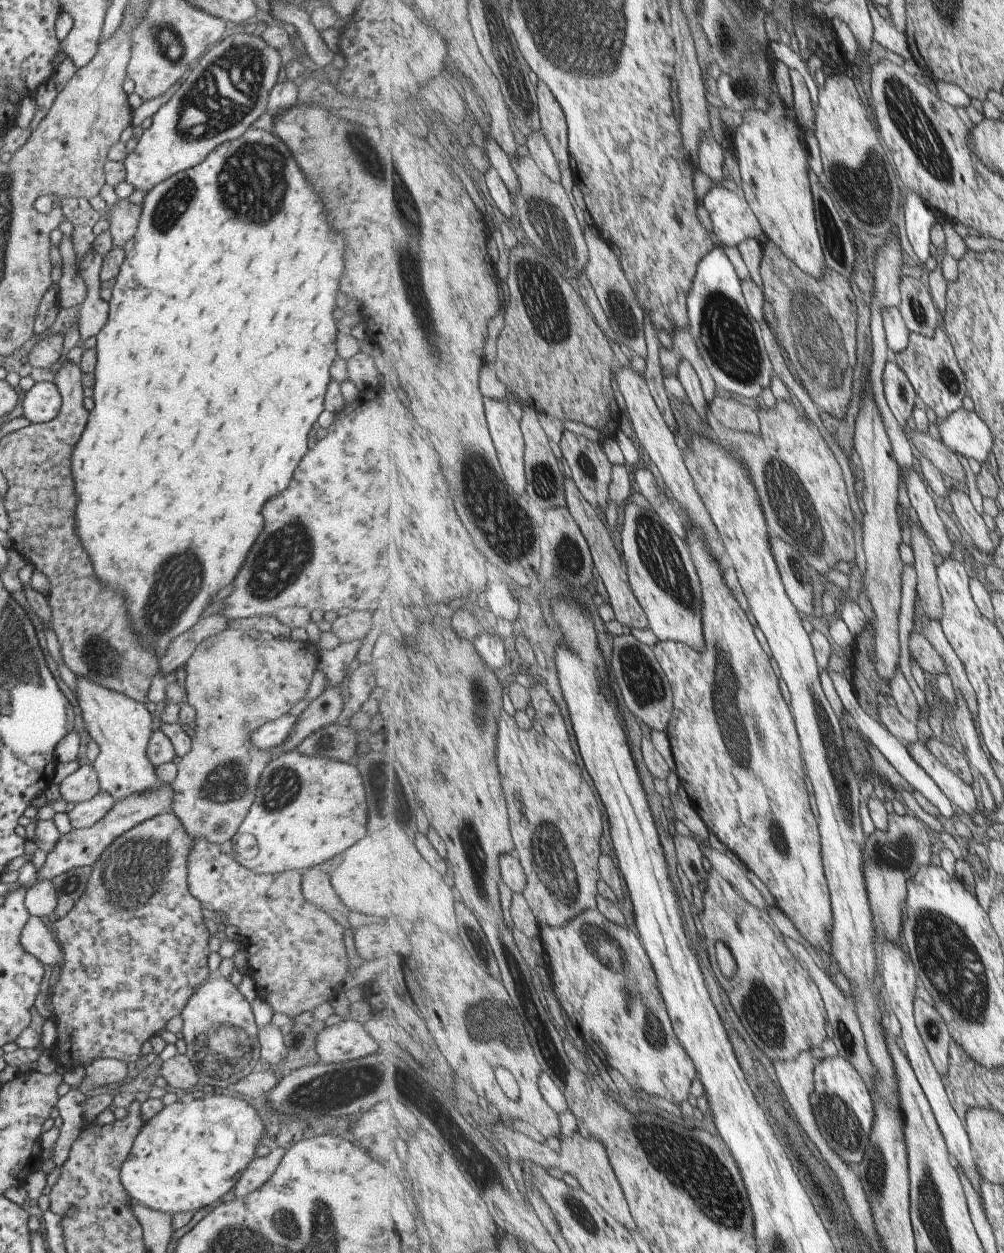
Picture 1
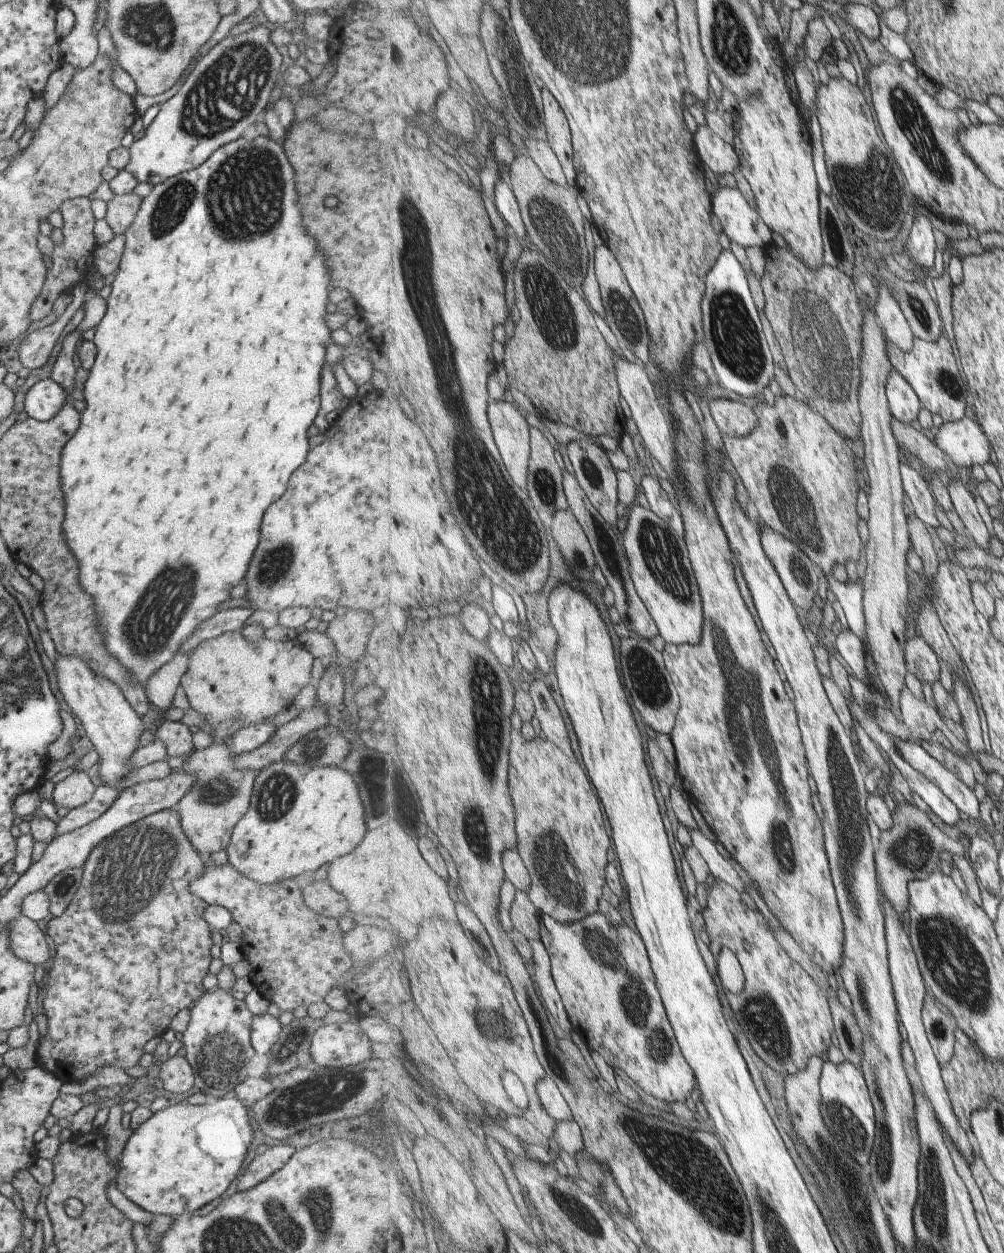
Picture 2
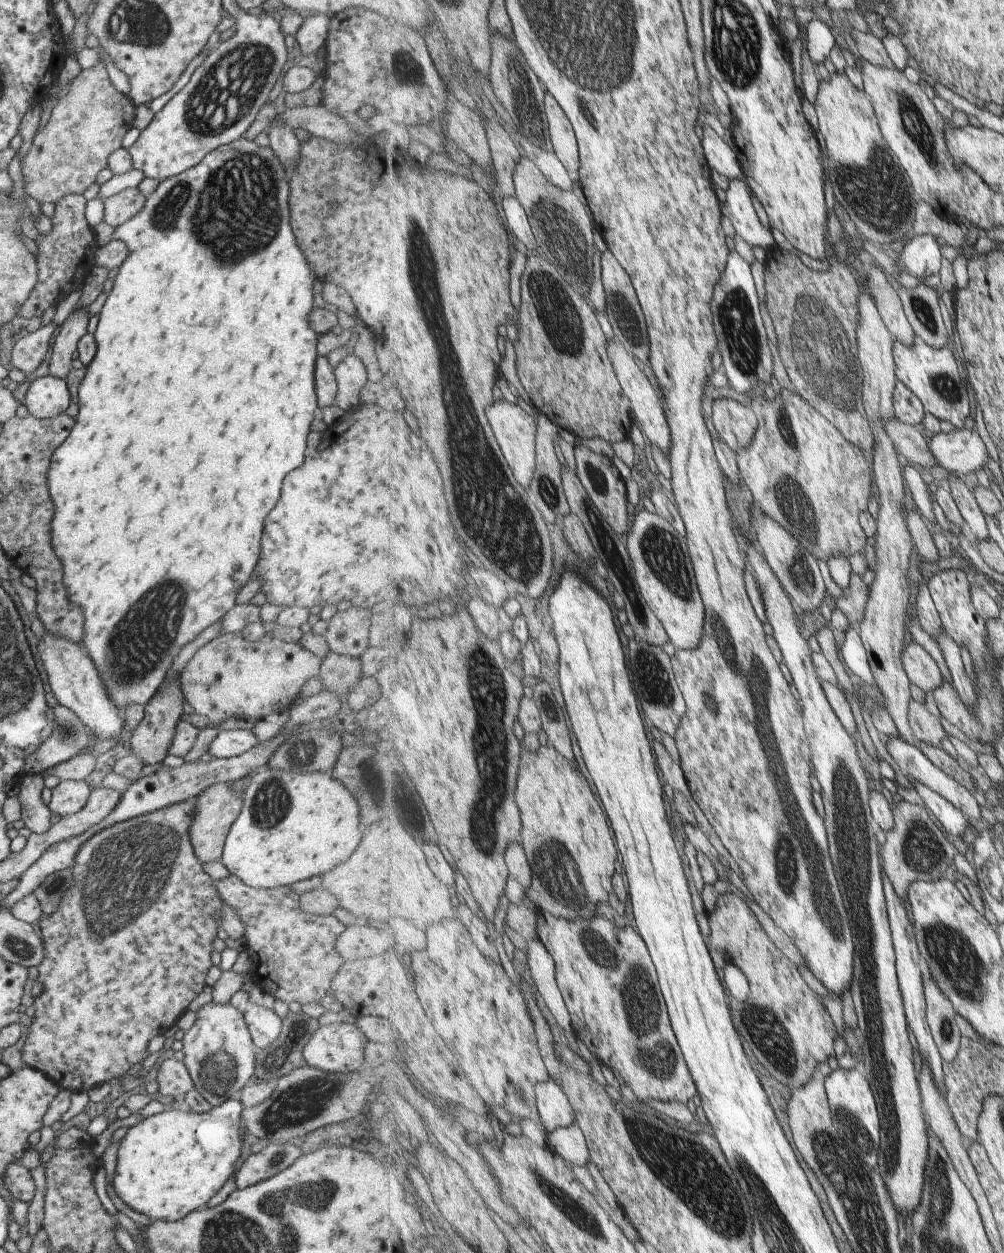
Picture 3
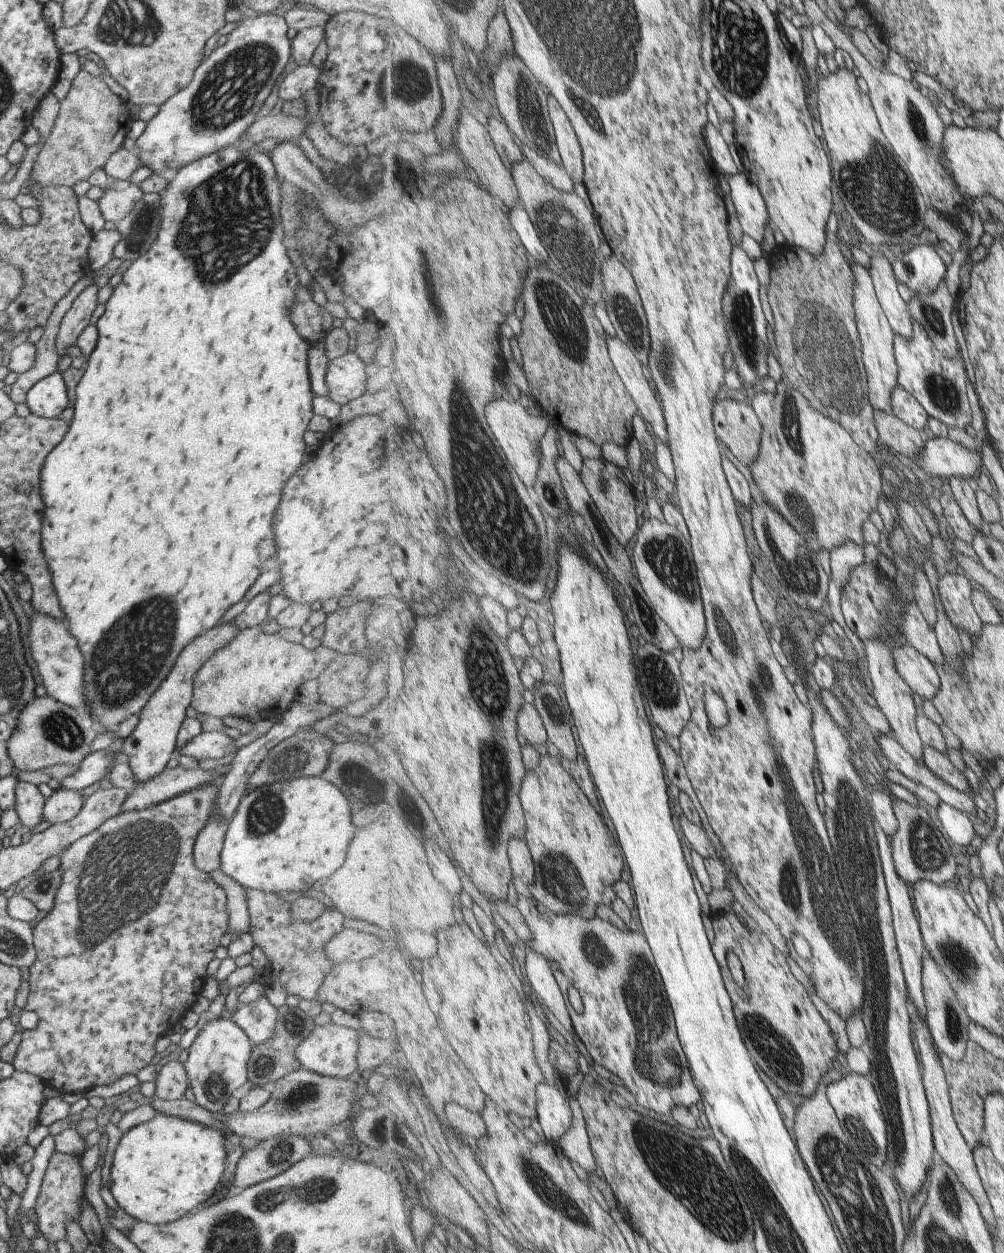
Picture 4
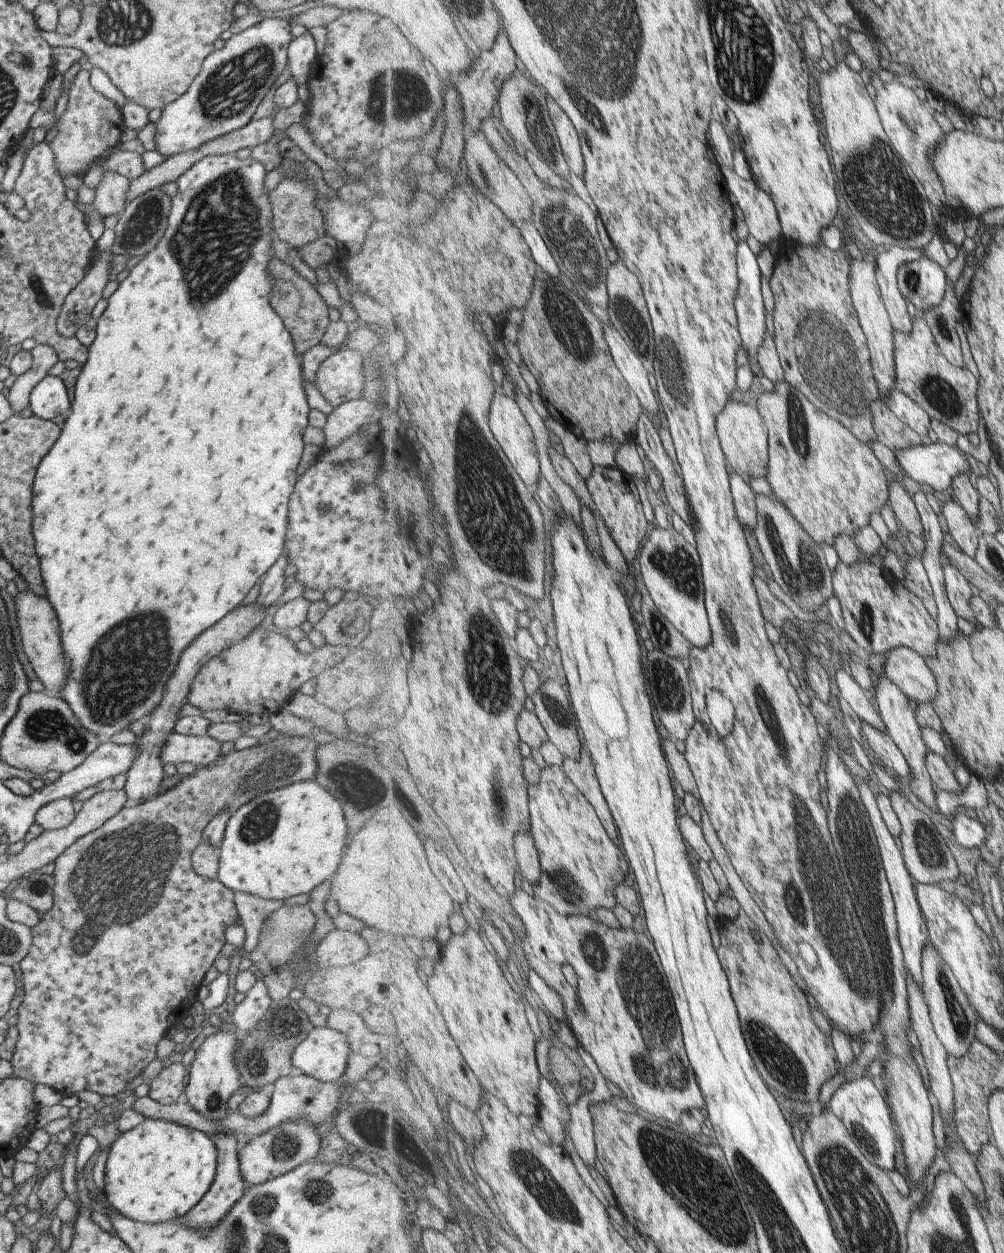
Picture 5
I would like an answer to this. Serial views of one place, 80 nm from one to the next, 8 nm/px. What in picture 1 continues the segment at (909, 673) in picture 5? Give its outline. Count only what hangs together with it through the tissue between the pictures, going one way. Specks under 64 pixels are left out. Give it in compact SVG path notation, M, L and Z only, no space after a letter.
M922 632L912 633L909 650L917 665L928 675L937 677L941 673L948 672L944 658Z

